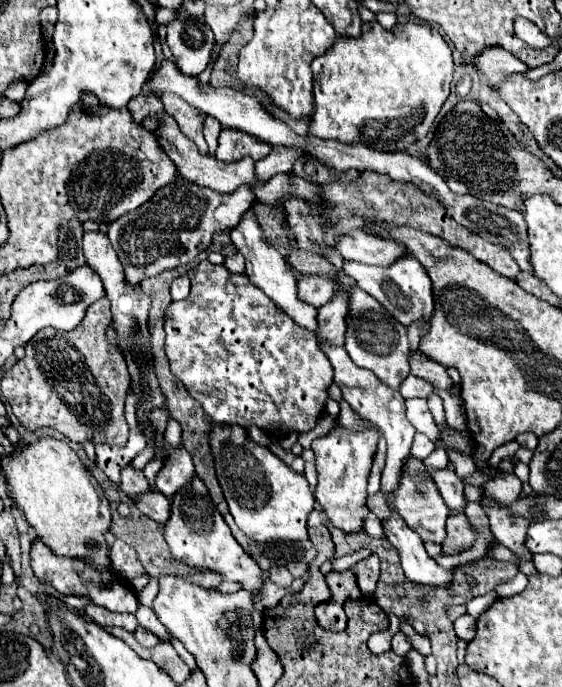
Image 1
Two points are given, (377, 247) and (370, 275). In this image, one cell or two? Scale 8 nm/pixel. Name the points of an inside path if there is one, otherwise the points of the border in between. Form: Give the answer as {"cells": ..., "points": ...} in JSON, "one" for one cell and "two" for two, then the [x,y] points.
{"cells":"two","points":[[346,261],[387,268],[395,264],[396,260],[409,255]]}

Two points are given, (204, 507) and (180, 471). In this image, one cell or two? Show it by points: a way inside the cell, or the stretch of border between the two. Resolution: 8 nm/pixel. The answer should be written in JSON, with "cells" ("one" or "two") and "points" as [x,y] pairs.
{"cells":"two","points":[[171,499],[172,496],[176,494],[176,492],[179,492],[182,488],[188,486],[190,480],[192,479],[192,476],[195,473]]}

